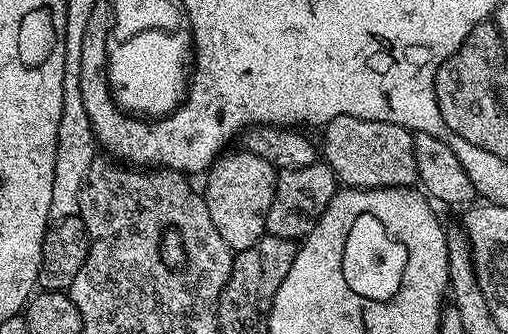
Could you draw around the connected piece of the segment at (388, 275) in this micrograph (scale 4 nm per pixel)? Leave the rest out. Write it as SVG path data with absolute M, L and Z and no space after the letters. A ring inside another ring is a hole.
M361 216L361 220L354 224L355 228L347 238L346 249L339 256L339 274L359 297L389 301L399 292L404 267L408 263L409 244L405 244L405 240L393 240L393 232L377 232L377 236L373 236L372 226L373 216ZM393 252L397 252L397 256L393 256ZM401 252L405 252L405 256L401 256Z

